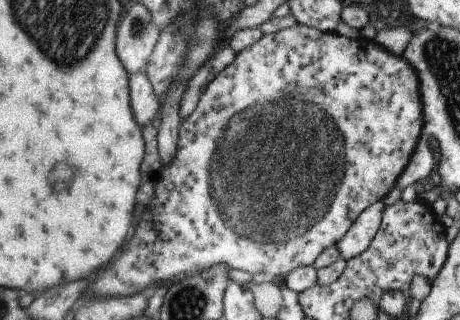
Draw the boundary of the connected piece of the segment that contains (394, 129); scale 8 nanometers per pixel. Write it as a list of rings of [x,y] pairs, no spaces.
[[[298,23],[278,33],[262,34],[252,45],[235,54],[234,59],[204,86],[196,107],[178,126],[174,159],[166,168],[154,170],[151,180],[154,197],[146,201],[144,215],[136,227],[134,237],[128,243],[128,249],[124,249],[110,265],[110,269],[106,269],[102,277],[92,283],[90,295],[82,298],[129,296],[136,292],[150,295],[156,288],[156,281],[163,281],[163,284],[167,281],[174,283],[214,266],[241,269],[250,274],[262,271],[275,277],[285,277],[293,269],[310,266],[323,249],[335,245],[361,211],[383,199],[406,167],[423,124],[418,84],[415,71],[408,62],[400,56],[388,53],[371,40],[360,38],[354,41],[336,32],[319,32],[313,27]]]

